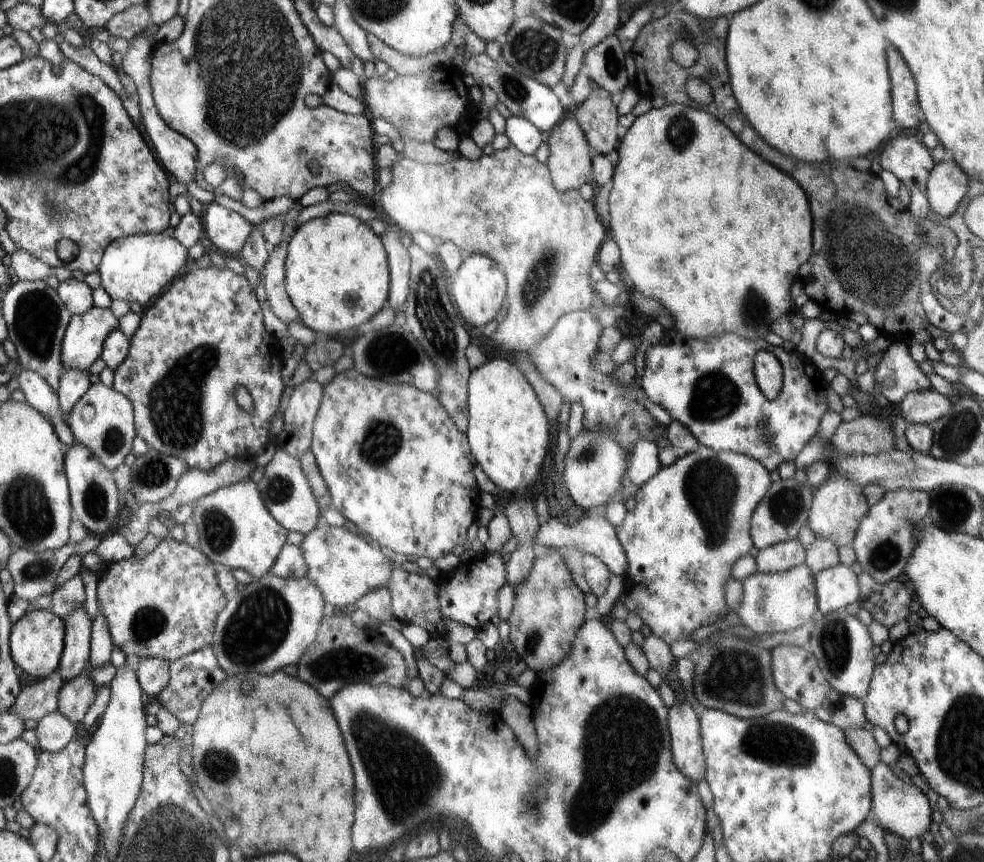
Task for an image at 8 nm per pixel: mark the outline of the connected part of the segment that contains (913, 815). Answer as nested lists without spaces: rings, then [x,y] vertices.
[[[879,761],[872,772],[872,819],[881,830],[902,836],[904,841],[922,838],[923,834],[934,829],[932,812],[934,811],[933,795],[926,794],[913,784],[907,784],[896,776],[896,769]]]

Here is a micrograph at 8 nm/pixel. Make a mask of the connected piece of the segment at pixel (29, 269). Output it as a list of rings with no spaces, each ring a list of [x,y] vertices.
[[[20,249],[7,256],[6,263],[10,272],[22,281],[46,281],[54,274],[54,268],[46,262]]]

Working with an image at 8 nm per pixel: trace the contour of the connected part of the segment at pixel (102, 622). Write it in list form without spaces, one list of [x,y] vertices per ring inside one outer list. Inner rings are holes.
[[[100,608],[100,610],[97,610],[92,623],[89,668],[100,668],[100,666],[111,662],[111,652],[114,644],[108,628],[108,622],[102,614],[102,608]]]

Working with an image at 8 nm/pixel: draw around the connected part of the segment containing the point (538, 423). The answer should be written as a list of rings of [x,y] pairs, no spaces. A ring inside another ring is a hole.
[[[504,358],[488,360],[484,366],[471,370],[467,385],[468,429],[466,439],[477,466],[508,496],[529,490],[541,476],[544,458],[549,453],[550,426],[544,408],[528,379],[515,364]]]

